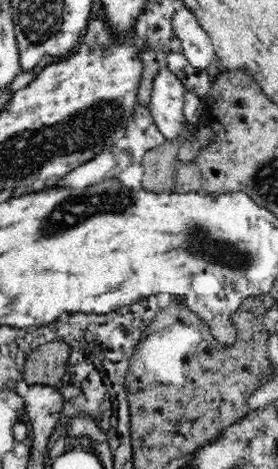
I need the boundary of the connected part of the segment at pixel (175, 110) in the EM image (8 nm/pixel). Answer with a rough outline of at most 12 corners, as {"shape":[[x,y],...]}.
{"shape":[[168,66],[153,78],[148,108],[166,140],[187,123],[186,90]]}

